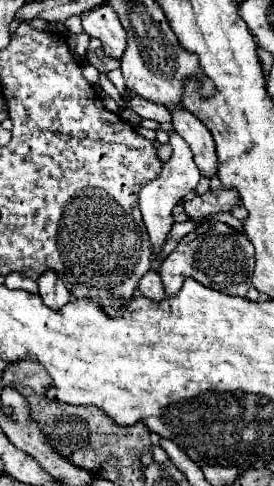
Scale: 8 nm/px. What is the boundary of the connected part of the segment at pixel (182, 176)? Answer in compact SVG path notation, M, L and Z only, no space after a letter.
M173 131L169 136L169 144L173 146L173 156L169 162L163 164L163 170L161 174L147 182L143 188L141 188L141 194L139 194L139 208L141 208L141 214L143 214L143 222L145 222L145 228L149 232L149 238L151 238L151 246L155 250L159 250L173 226L173 218L171 218L171 210L173 206L189 192L197 186L197 180L199 180L199 170L197 170L197 164L193 160L193 152L189 148L189 144L185 142L177 133Z

